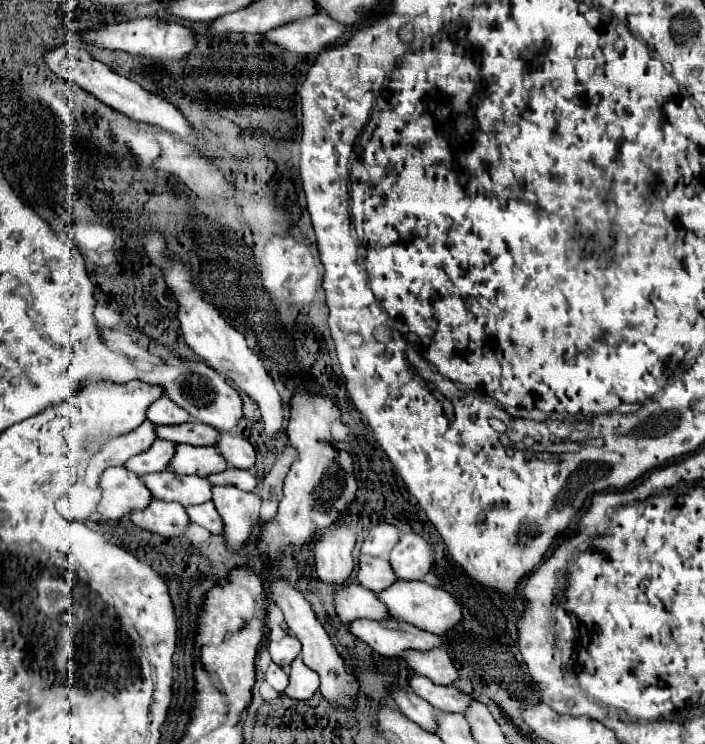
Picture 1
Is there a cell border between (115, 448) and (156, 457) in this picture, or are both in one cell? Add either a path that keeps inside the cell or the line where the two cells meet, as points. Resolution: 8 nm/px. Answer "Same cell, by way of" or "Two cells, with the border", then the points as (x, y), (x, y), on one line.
Two cells, with the border (123, 466), (132, 457), (138, 456), (138, 453), (143, 453), (144, 451), (146, 451), (146, 449), (151, 448), (153, 442), (157, 438)

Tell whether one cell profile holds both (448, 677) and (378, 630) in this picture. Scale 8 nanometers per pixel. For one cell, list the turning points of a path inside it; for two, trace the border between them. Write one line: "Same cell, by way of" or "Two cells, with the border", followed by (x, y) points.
Two cells, with the border (400, 659), (400, 657), (404, 654), (404, 651), (406, 651), (406, 649), (426, 650), (444, 646)

